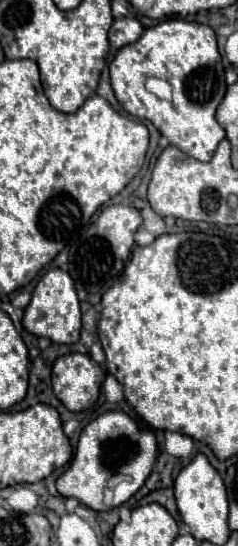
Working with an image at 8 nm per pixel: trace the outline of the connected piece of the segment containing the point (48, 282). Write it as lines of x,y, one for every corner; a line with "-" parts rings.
59,268
47,270
37,282
31,302
23,314
23,328
35,336
45,336
57,344
75,344
81,332
81,310
71,276

